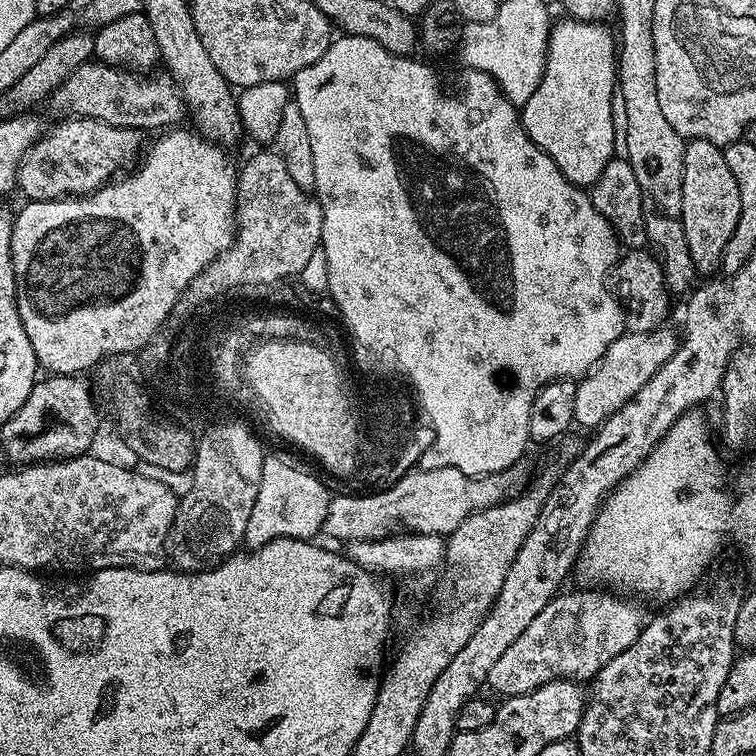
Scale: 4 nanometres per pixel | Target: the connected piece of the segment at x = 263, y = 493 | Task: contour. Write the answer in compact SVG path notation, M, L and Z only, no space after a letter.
M265 455L262 462L262 482L258 482L258 498L254 498L254 510L250 510L250 522L246 522L244 544L249 549L266 546L266 542L278 538L312 540L321 535L330 491L296 456Z

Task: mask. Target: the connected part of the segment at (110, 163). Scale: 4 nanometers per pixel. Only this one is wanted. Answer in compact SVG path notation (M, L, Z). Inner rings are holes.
M64 118L61 120L64 121L57 128L49 127L44 135L36 141L35 146L29 152L24 153L20 169L16 172L19 191L24 191L28 200L58 200L97 192L121 171L119 168L140 148L141 133L137 129L119 128L110 126L101 120L87 118Z

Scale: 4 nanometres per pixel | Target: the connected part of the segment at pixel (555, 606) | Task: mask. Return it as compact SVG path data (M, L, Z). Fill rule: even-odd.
M608 590L580 591L584 592L564 592L553 597L491 667L488 688L505 697L533 692L538 686L555 680L588 682L610 658L618 658L622 650L635 642L646 623L646 616L640 613L638 605L619 600Z

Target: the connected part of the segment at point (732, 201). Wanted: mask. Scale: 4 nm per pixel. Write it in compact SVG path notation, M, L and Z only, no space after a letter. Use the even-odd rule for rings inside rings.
M705 139L692 140L685 145L682 192L682 242L686 244L687 259L699 273L704 274L721 265L726 243L734 234L741 214L738 184L719 145Z

